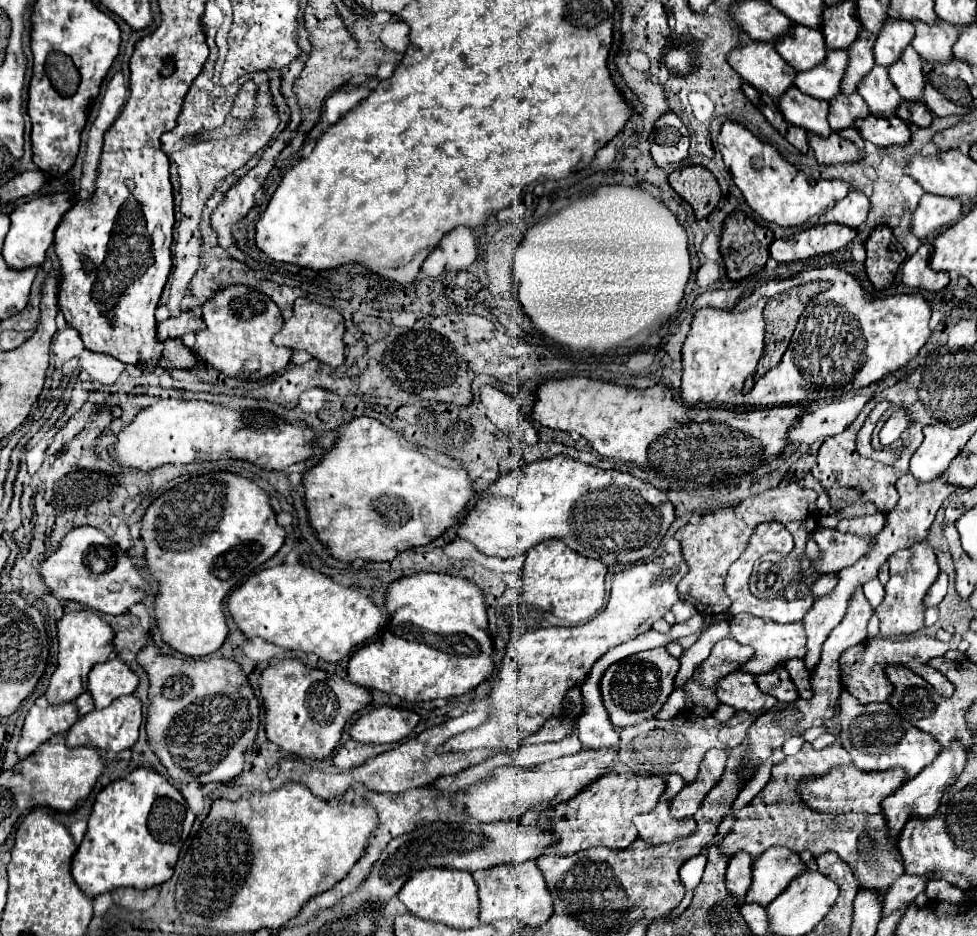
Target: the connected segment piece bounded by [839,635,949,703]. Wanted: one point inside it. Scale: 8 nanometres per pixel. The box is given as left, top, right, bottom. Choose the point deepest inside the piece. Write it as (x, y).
(862, 668)

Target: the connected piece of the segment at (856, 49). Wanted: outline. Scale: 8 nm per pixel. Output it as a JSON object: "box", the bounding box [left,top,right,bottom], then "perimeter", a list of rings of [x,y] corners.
{"box":[841,29,877,95],"perimeter":[[[861,29],[855,43],[847,49],[849,65],[847,65],[847,71],[845,71],[845,81],[841,81],[841,91],[845,95],[855,93],[857,83],[873,69],[873,65],[875,65],[875,59],[873,59],[875,39],[877,39],[877,35]]]}

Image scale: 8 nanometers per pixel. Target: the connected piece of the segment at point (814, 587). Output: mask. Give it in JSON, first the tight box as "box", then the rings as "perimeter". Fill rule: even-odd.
{"box":[809,573,837,597],"perimeter":[[[829,573],[829,575],[819,577],[815,583],[811,583],[809,589],[811,589],[811,593],[813,593],[815,597],[821,597],[821,595],[827,595],[827,593],[835,587],[835,583],[837,583],[837,577],[835,577],[833,573]]]}

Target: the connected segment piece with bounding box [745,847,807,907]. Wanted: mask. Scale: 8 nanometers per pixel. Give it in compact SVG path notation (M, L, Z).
M785 847L767 849L753 861L753 883L747 891L747 903L767 907L797 875L805 873L807 865L801 857Z

